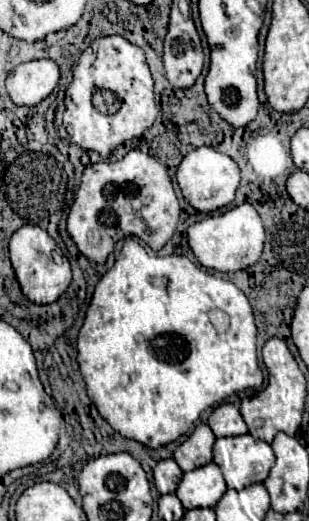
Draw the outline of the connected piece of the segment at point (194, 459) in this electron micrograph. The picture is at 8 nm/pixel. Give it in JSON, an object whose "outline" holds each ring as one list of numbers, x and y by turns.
{"outline":[[198,424,194,432,176,448,174,460,182,468,182,472,190,472,200,468,212,460,212,446,216,436,212,434,208,424]]}

